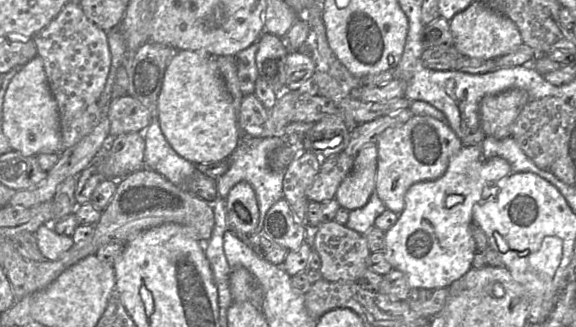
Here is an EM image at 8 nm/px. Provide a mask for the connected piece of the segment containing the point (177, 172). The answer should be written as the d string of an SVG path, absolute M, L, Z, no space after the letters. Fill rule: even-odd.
M156 118L144 131L143 137L144 168L157 172L176 186L183 187L195 173L196 165L174 151L163 135Z

